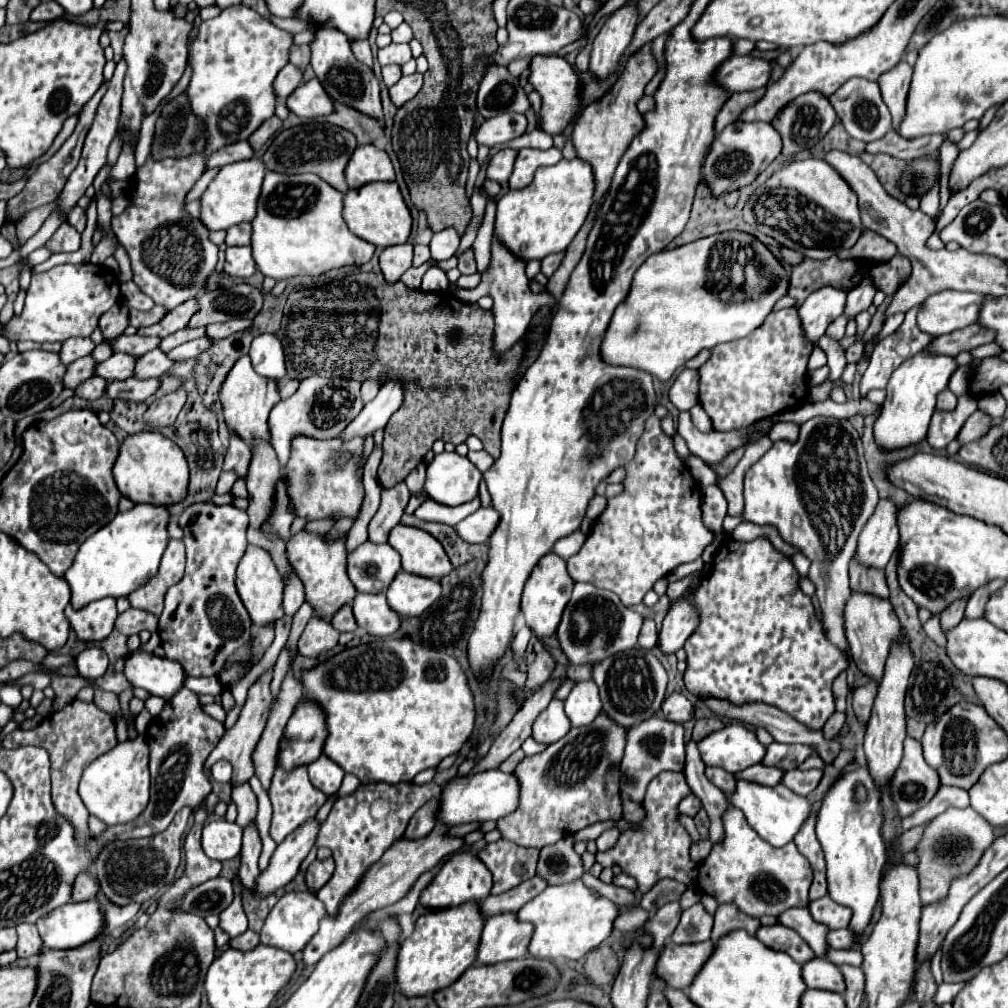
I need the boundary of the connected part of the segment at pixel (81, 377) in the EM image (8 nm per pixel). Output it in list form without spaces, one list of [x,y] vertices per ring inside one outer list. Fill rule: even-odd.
[[[81,357],[77,361],[73,361],[71,365],[67,365],[67,371],[65,371],[65,387],[69,389],[75,389],[79,383],[83,383],[85,379],[93,377],[93,369],[95,369],[95,361],[93,357]]]

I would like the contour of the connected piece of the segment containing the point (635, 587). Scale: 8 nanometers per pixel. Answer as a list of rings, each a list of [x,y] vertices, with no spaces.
[[[651,415],[645,423],[645,431],[637,443],[637,453],[629,465],[625,465],[625,491],[611,497],[607,509],[595,521],[579,553],[567,559],[567,571],[573,581],[591,583],[599,589],[613,591],[621,597],[625,607],[639,605],[653,583],[669,575],[677,565],[695,561],[701,557],[705,547],[713,541],[713,533],[701,521],[701,487],[691,477],[685,463],[677,457],[673,439],[663,433],[657,415]]]

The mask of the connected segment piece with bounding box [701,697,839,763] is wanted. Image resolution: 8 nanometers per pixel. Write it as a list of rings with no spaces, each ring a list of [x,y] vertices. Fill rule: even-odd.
[[[701,697],[701,701],[703,701],[715,715],[719,715],[719,717],[739,719],[739,721],[743,721],[743,723],[749,723],[749,725],[767,729],[767,731],[773,735],[773,739],[779,741],[779,743],[805,743],[805,745],[815,745],[815,747],[817,747],[817,755],[819,755],[825,763],[831,763],[831,761],[839,755],[839,743],[837,743],[835,739],[825,741],[821,731],[811,731],[811,729],[807,729],[805,725],[797,723],[793,717],[789,717],[789,715],[783,713],[781,709],[771,707],[771,705],[767,705],[767,703],[741,703],[741,705],[735,705],[735,703],[731,703],[731,701],[715,699],[715,697]]]

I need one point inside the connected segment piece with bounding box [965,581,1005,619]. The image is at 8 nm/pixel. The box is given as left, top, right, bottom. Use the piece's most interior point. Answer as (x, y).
(975, 609)

